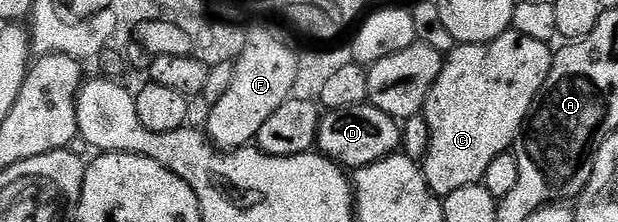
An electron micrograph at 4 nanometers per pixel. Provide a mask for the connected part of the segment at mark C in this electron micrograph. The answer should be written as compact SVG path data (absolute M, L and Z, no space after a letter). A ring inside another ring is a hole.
M512 29L490 43L454 46L444 56L441 72L427 97L423 112L427 125L431 125L431 149L423 160L423 170L427 185L437 196L455 193L455 189L463 189L463 185L481 183L491 161L506 154L516 144L521 126L533 110L537 95L551 73L554 58L555 51L550 44L523 37L523 33Z

